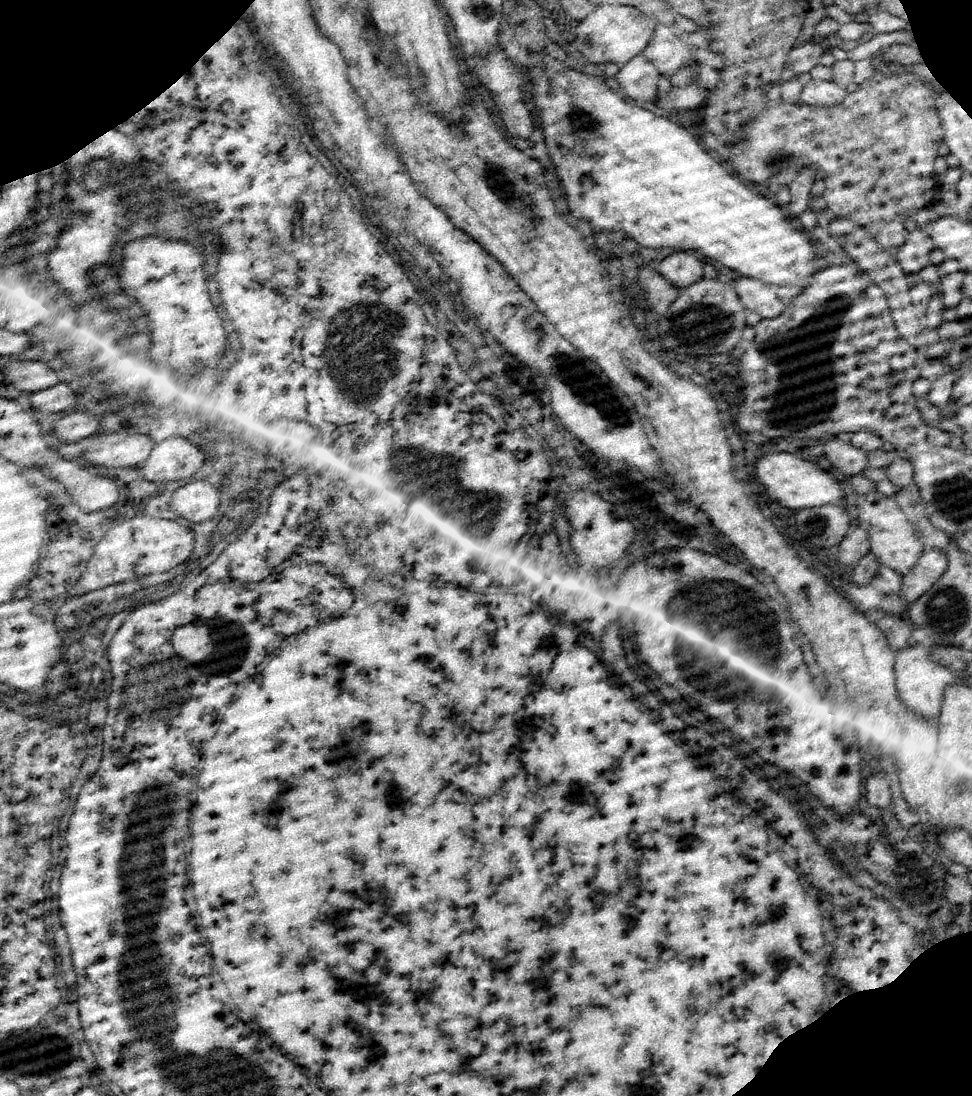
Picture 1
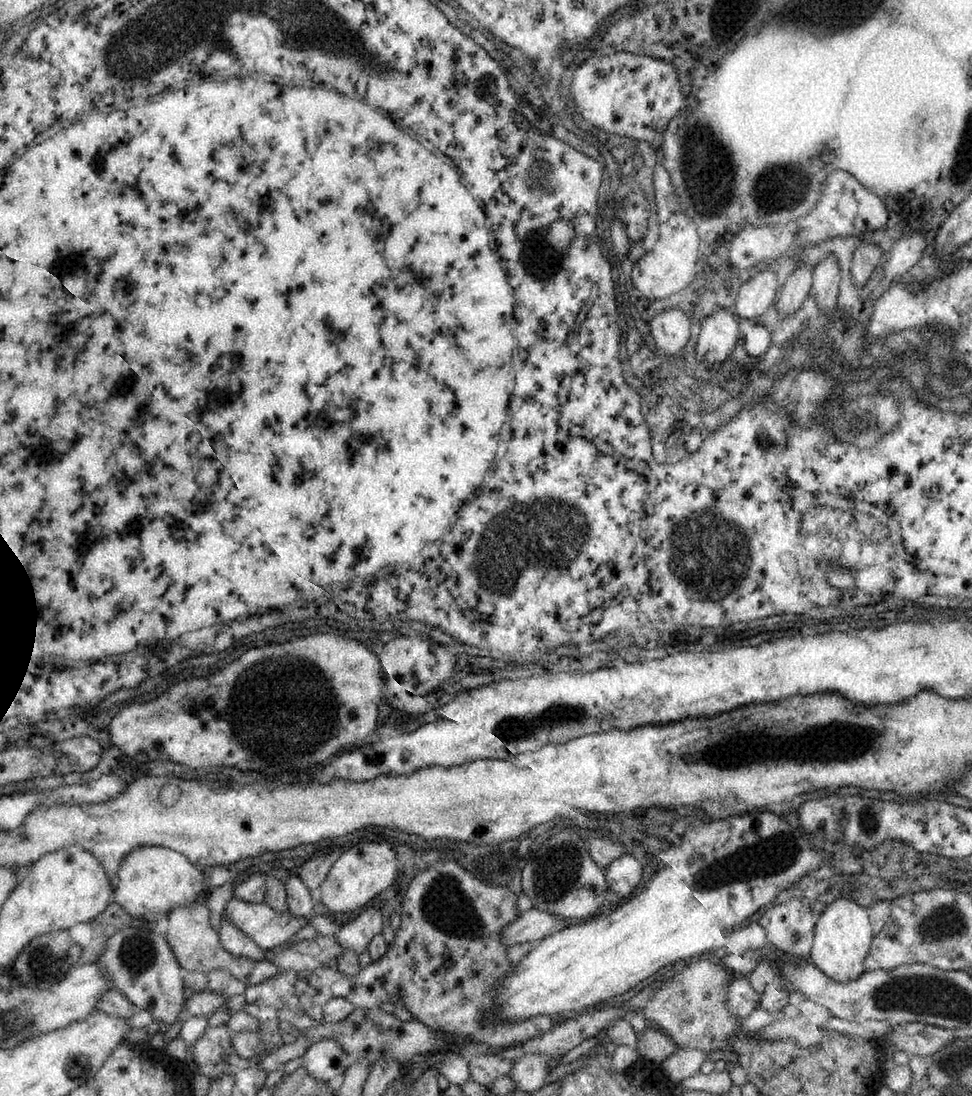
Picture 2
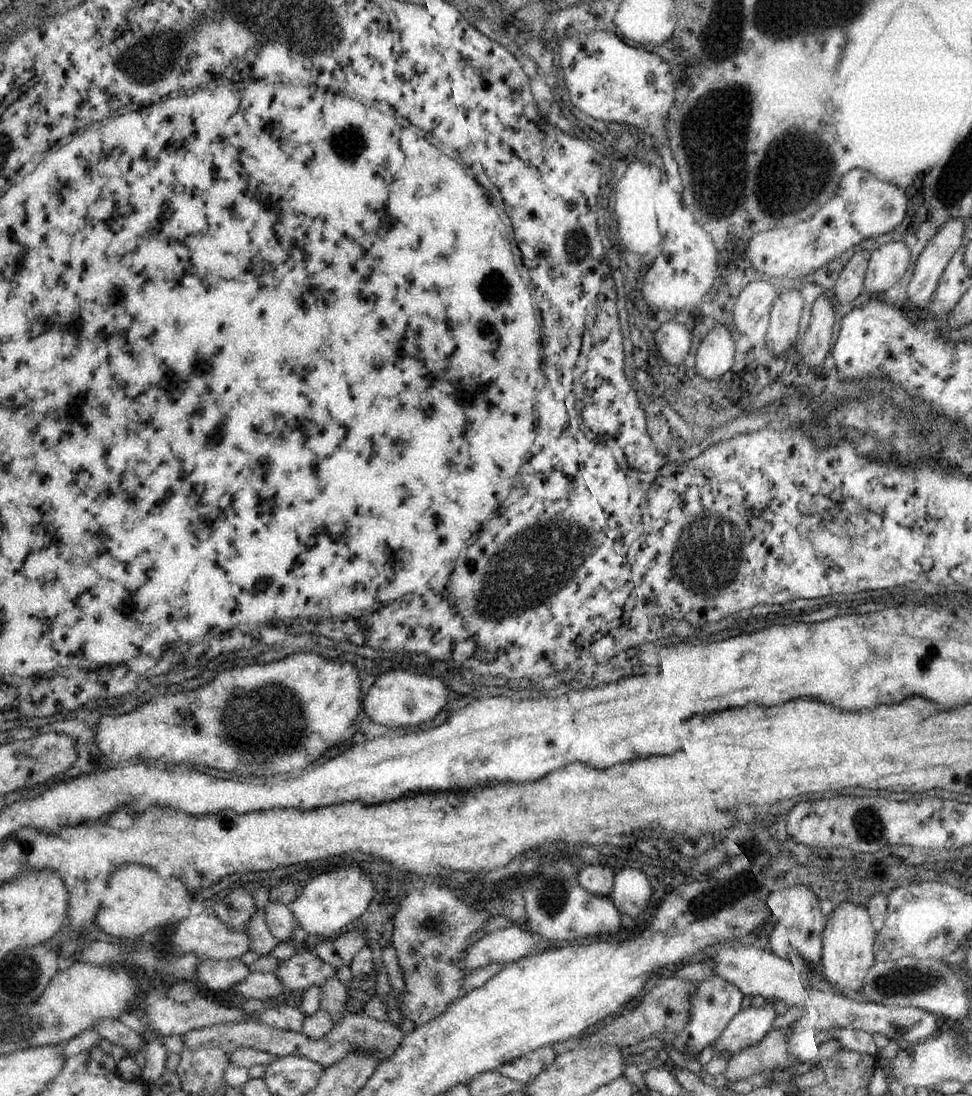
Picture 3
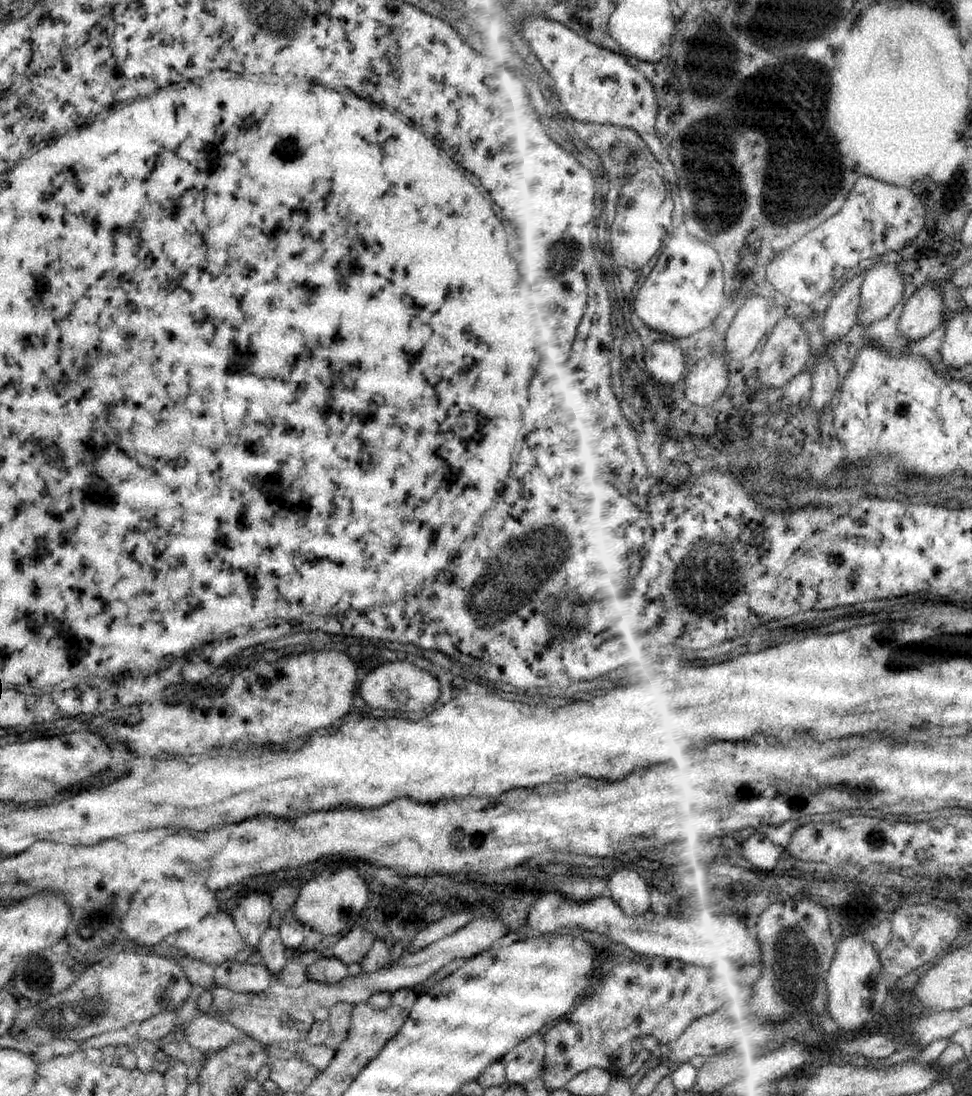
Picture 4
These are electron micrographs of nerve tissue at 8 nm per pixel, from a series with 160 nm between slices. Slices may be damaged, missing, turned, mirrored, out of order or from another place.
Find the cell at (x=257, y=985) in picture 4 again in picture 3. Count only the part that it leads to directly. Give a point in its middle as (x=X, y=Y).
(x=220, y=976)

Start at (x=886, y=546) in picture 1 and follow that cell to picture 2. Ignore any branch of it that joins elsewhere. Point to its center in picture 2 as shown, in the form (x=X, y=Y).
(x=266, y=927)

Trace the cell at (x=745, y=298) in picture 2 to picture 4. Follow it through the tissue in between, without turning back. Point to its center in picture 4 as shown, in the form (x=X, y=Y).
(x=747, y=328)

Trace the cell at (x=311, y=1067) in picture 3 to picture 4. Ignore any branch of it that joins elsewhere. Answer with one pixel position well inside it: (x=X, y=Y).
(x=293, y=1076)

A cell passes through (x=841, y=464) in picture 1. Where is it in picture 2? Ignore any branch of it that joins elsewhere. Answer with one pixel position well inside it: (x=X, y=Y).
(x=355, y=936)

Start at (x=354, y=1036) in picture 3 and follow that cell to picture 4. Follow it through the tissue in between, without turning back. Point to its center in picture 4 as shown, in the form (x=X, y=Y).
(x=204, y=1033)

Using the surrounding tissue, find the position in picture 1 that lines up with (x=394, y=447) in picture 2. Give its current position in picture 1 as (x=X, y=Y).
(x=457, y=674)

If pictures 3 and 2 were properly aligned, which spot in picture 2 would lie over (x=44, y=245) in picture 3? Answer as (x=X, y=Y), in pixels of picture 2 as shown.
(x=27, y=235)

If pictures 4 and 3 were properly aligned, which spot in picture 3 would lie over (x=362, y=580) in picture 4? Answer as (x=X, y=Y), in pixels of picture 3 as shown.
(x=361, y=590)

